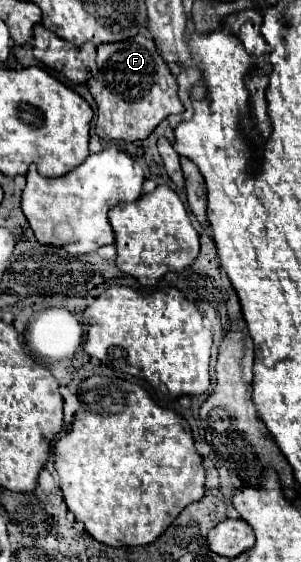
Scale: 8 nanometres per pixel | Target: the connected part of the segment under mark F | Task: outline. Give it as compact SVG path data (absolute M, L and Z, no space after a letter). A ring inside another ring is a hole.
M136 35L118 43L98 45L98 73L88 79L88 89L96 101L96 135L104 141L146 139L154 127L170 113L182 113L178 85L158 53L154 41Z

